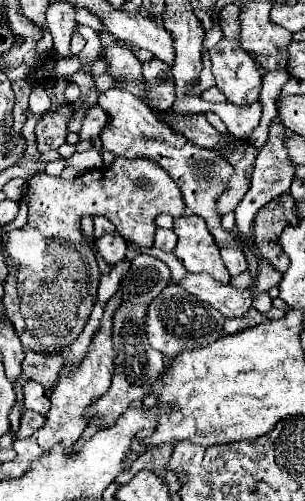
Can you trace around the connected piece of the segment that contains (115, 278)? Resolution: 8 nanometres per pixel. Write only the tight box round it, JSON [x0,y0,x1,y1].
[98,257,130,301]

